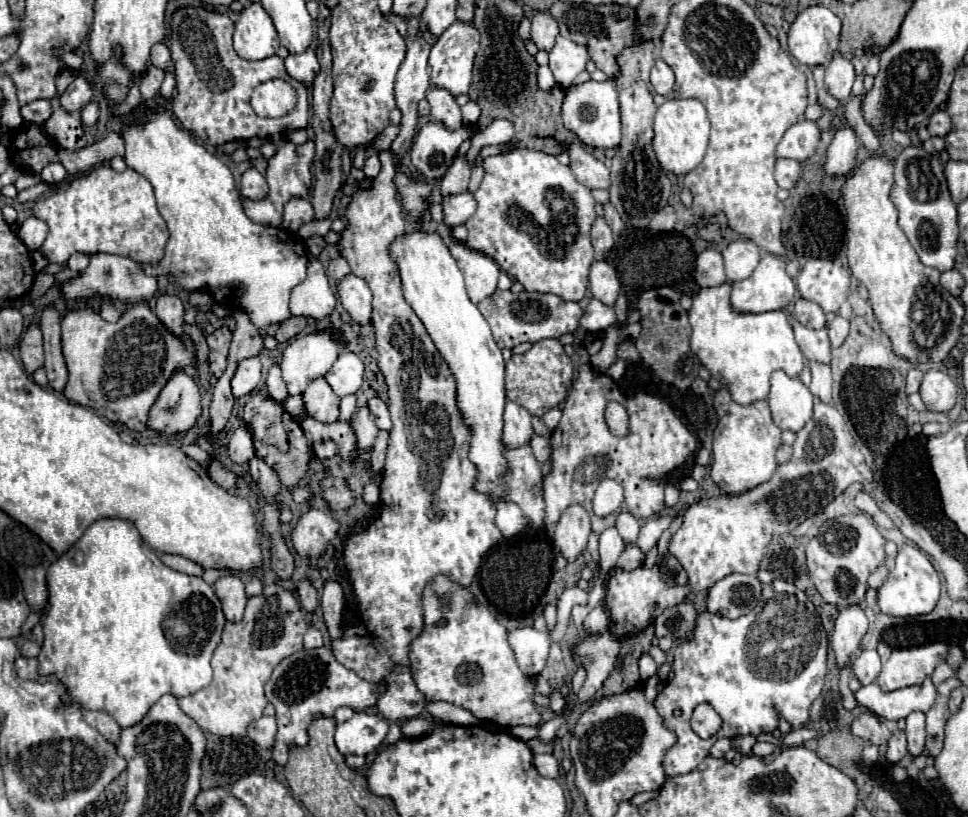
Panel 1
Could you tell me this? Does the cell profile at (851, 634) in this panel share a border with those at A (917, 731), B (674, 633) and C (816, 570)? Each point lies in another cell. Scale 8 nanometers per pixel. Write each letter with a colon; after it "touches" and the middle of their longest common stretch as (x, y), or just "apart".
A: apart
B: apart
C: touches (851, 605)

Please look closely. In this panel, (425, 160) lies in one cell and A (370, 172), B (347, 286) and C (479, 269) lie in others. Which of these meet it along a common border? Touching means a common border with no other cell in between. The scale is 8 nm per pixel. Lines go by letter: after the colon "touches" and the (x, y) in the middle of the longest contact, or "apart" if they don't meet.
A: apart
B: apart
C: apart

